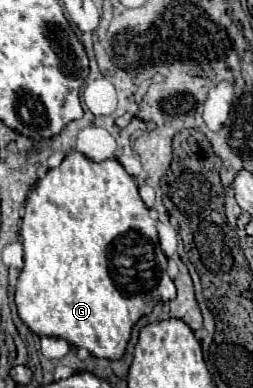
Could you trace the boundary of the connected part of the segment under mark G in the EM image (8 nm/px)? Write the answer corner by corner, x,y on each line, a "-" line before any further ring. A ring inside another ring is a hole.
70,151
64,157
64,161
60,163
60,167
48,169
46,175
38,181
38,185
30,191
30,195
26,199
26,209
24,209
24,217
22,217
22,245
24,245
24,267
20,271
18,285
16,285
16,305
18,305
18,313
20,313
22,321
38,335
64,337
70,345
84,347
96,357
120,359
126,351
126,345
128,345
128,339
132,333
132,325
144,313
150,313
158,301
168,301
168,299
176,297
174,283
166,271
166,255
162,253
160,243
158,243
156,221
150,217
150,209
144,205
144,201
138,195
136,179
132,175
128,175
126,169
122,167
122,163
114,157
106,159
102,163
96,163
78,151

